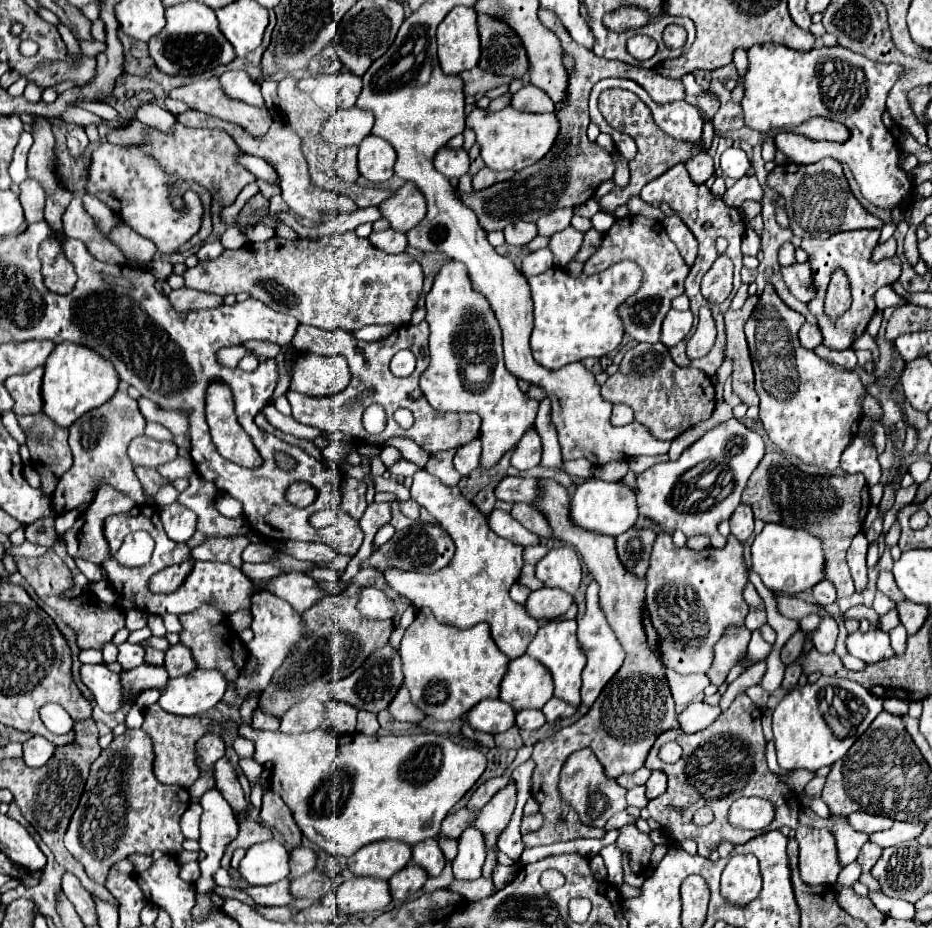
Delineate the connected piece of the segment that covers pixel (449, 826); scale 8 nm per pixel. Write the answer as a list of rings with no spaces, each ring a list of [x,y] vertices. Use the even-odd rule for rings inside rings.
[[[463,807],[463,809],[459,809],[459,811],[455,811],[455,813],[449,813],[445,819],[443,819],[443,823],[441,823],[441,833],[439,835],[443,835],[443,837],[447,837],[447,839],[457,839],[459,835],[461,835],[461,831],[469,825],[469,821],[473,821],[475,819],[475,815],[473,815],[473,811],[469,811],[467,807]]]

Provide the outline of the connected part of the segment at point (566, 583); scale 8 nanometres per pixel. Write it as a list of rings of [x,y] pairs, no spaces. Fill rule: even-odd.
[[[573,547],[551,549],[537,565],[535,575],[545,587],[559,587],[569,595],[575,595],[581,583],[581,563]]]

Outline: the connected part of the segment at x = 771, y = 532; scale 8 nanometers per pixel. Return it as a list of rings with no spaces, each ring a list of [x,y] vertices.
[[[767,523],[751,545],[751,569],[761,577],[763,585],[773,593],[795,595],[811,589],[823,579],[823,547],[817,537],[807,531]]]

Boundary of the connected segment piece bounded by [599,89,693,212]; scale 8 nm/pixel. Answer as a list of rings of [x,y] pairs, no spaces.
[[[607,89],[601,93],[599,97],[599,111],[605,117],[605,121],[611,125],[613,129],[620,130],[629,134],[639,147],[639,153],[633,161],[629,161],[629,169],[631,169],[631,181],[627,187],[621,189],[616,185],[614,188],[599,201],[600,208],[604,211],[614,212],[621,205],[625,205],[633,195],[639,195],[639,191],[643,189],[643,185],[647,185],[649,181],[657,179],[659,175],[663,175],[667,169],[671,169],[673,165],[677,165],[679,161],[683,161],[687,157],[687,151],[693,147],[693,143],[681,143],[675,141],[671,137],[667,137],[655,123],[651,117],[649,107],[631,91],[621,91],[621,89]]]

